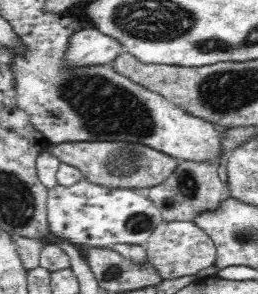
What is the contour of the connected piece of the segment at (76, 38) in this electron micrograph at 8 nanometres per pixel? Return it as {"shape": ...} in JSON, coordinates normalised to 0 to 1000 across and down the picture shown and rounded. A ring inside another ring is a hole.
{"shape":[[[357,88],[291,99],[264,136],[267,163],[244,221],[252,235],[426,221],[457,184],[484,180],[457,136],[395,116]]]}

